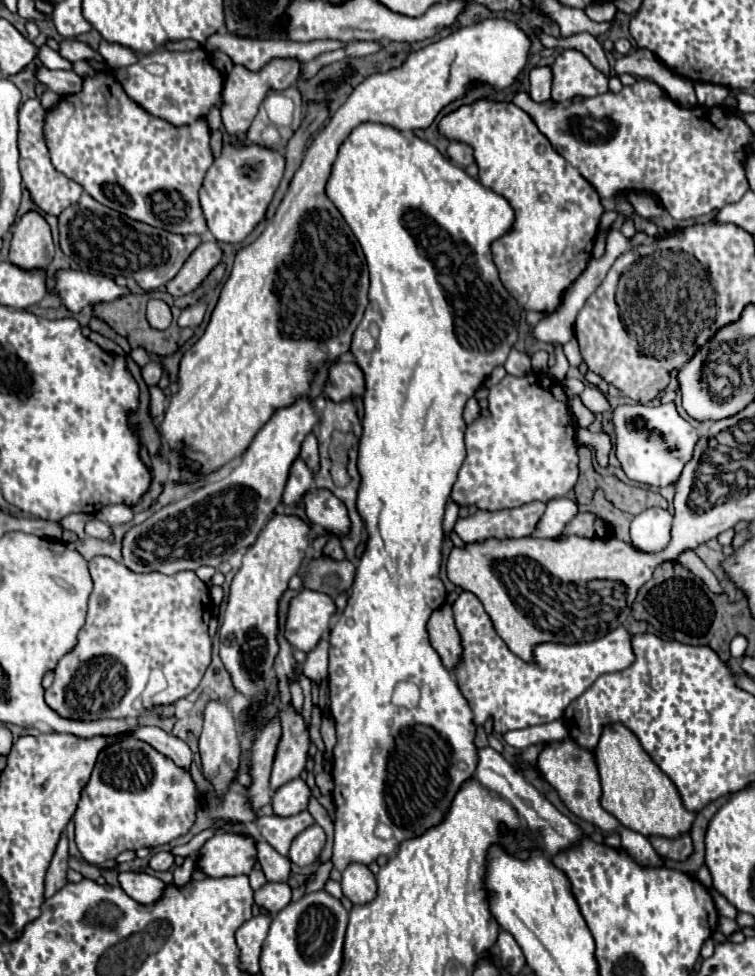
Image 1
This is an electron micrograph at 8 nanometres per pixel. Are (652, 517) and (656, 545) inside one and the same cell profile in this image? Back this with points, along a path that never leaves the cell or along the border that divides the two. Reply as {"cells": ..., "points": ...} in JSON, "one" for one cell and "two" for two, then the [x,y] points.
{"cells":"one","points":[[656,531]]}

